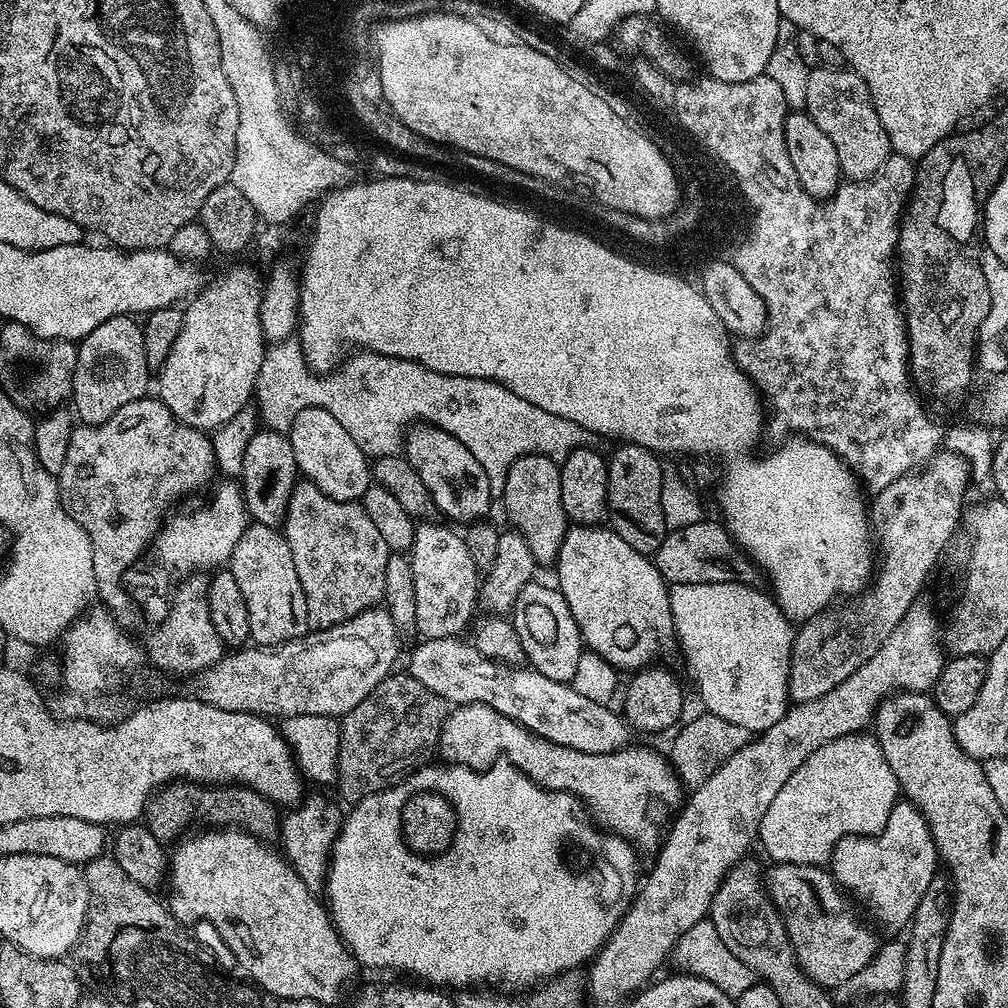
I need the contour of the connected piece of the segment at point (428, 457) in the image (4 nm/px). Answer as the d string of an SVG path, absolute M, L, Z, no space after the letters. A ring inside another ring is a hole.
M417 423L406 436L406 458L410 466L414 466L418 478L426 482L426 490L430 490L439 515L449 516L444 517L449 521L457 520L452 522L462 524L460 526L483 521L488 516L488 507L494 503L494 497L490 481L486 478L486 470L478 466L478 458L474 458L474 454L470 454L470 450L466 450L466 446L462 446L454 434L435 424Z

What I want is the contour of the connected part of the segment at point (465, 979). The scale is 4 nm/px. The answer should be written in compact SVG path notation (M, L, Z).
M439 762L440 764L432 764L429 768L420 766L411 774L403 777L399 782L392 785L391 788L382 788L378 792L370 792L367 796L359 797L355 801L356 804L352 808L352 813L343 817L340 833L336 835L336 841L332 844L332 855L328 862L328 873L326 875L326 893L328 892L328 900L326 899L326 909L333 924L336 925L337 932L340 933L341 940L348 945L352 957L355 958L357 965L361 969L364 968L393 968L396 972L409 972L412 976L417 976L417 981L423 982L428 986L444 986L440 984L449 984L455 990L468 990L473 986L496 986L492 984L504 983L508 990L528 990L533 986L539 985L541 982L547 982L565 972L571 972L579 969L579 964L587 965L589 961L595 957L596 953L604 947L604 943L608 941L617 926L620 919L628 910L630 898L635 897L638 891L638 876L636 880L636 856L638 852L628 841L623 840L621 836L614 836L611 832L597 826L591 819L579 816L582 812L582 805L575 796L568 792L553 792L550 788L544 788L540 784L536 784L524 772L520 772L514 765L507 762L497 762L483 770L475 768L466 768L463 764L454 764L448 762Z

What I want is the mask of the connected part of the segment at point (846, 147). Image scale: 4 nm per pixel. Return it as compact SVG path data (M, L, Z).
M813 68L804 108L808 116L818 122L818 127L830 134L830 142L834 142L834 150L838 153L840 171L849 181L871 180L888 161L894 146L888 140L886 130L882 130L866 82L851 68Z

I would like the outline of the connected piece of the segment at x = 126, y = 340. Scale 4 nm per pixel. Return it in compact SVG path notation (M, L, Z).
M115 316L90 330L90 334L79 341L70 404L81 425L106 422L114 418L122 406L149 395L150 369L146 362L144 329L134 321L132 316Z

